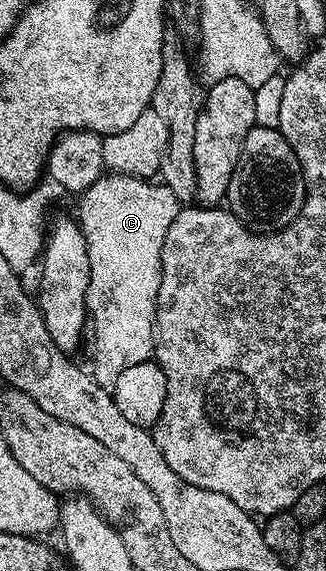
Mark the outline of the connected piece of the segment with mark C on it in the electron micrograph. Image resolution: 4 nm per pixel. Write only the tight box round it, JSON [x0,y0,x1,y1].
[77,172,180,387]

